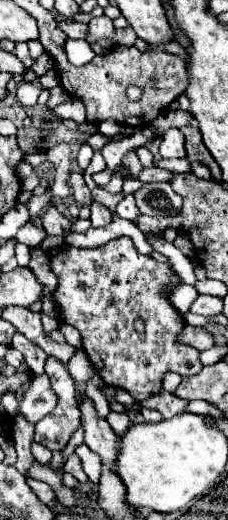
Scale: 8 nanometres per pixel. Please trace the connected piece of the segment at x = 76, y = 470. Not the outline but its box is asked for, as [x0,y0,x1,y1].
[63,453,89,483]

